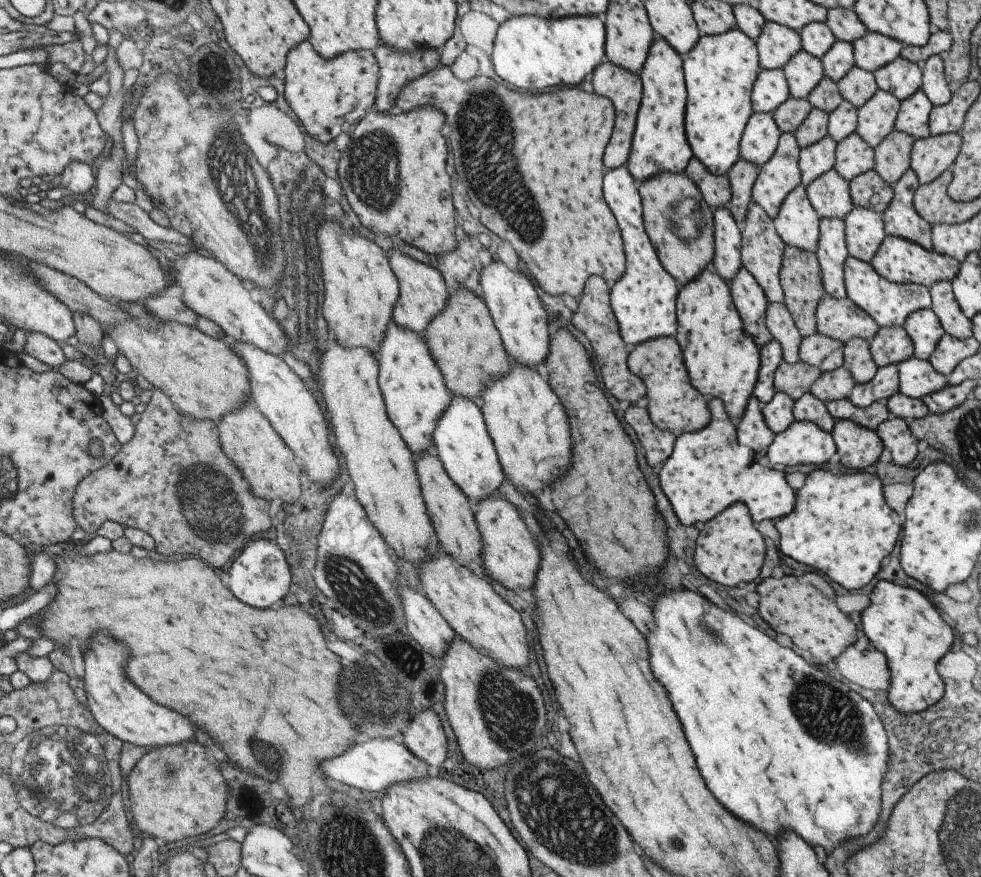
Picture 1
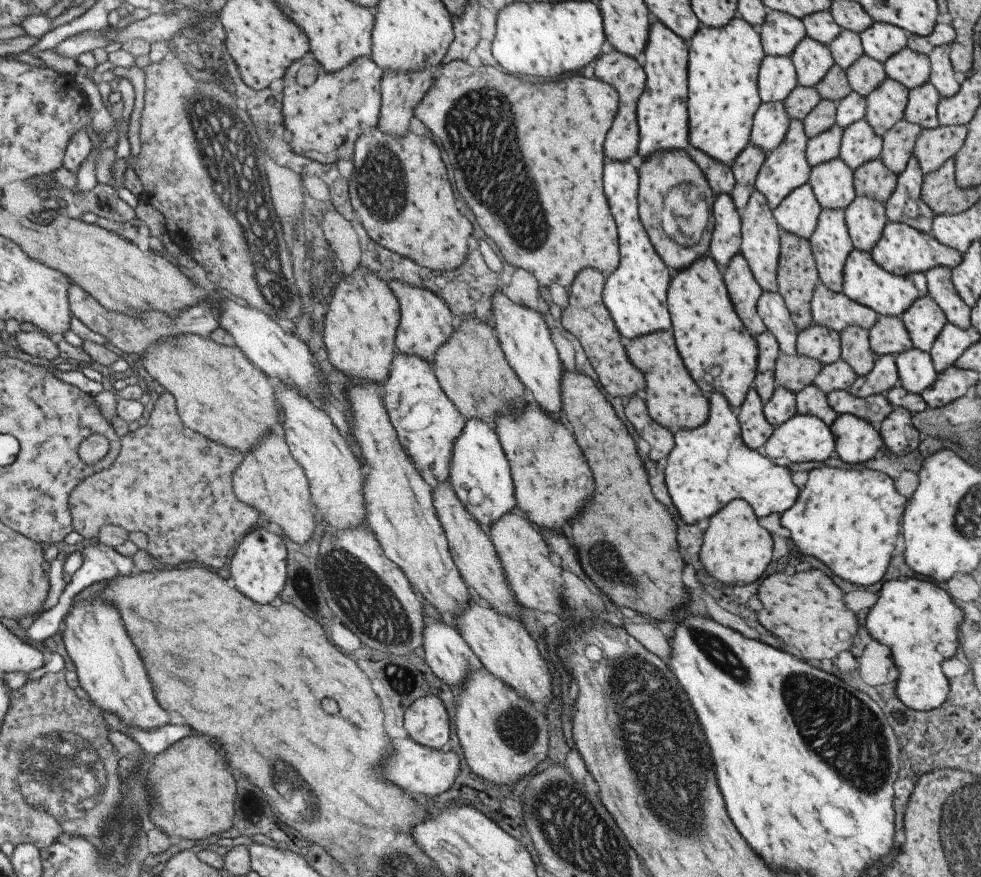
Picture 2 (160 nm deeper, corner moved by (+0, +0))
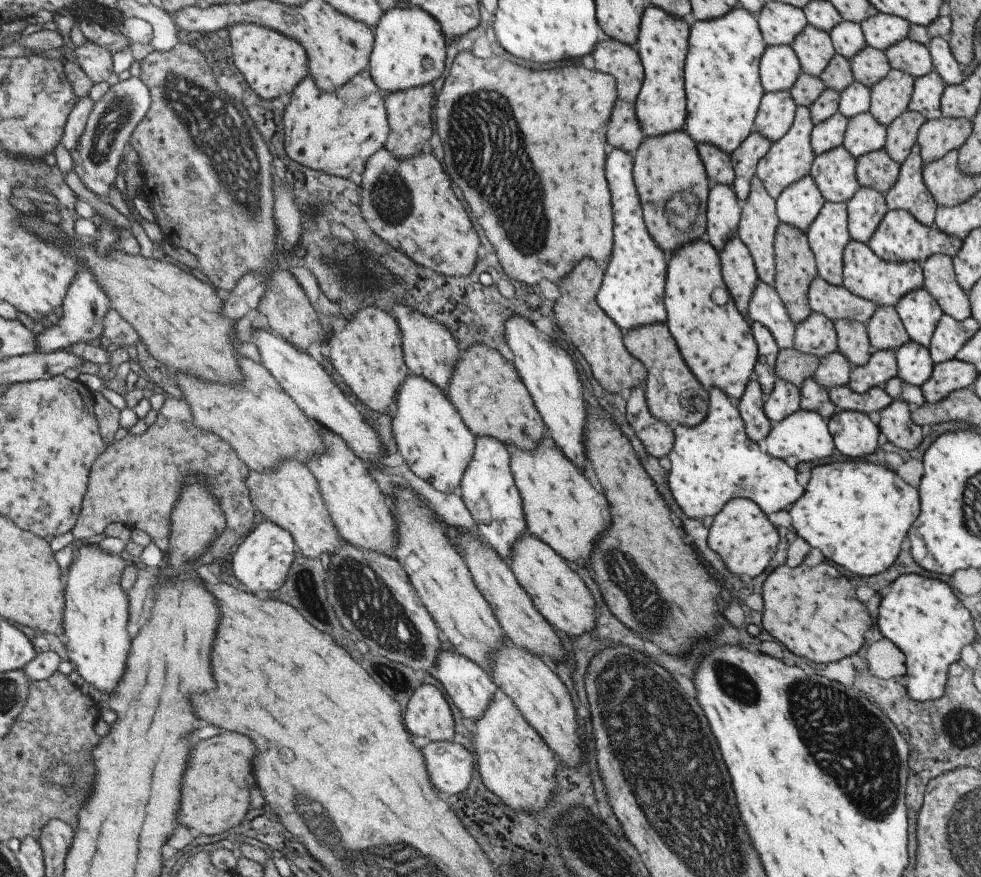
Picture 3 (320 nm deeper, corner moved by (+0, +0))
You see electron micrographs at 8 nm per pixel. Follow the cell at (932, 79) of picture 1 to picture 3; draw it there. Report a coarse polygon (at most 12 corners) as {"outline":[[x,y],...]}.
{"outline":[[933,37],[927,47],[932,68],[944,84],[965,75],[948,42]]}

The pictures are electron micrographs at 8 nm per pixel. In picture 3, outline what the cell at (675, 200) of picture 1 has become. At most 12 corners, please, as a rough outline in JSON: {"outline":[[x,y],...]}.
{"outline":[[683,129],[643,136],[633,182],[666,256],[705,237],[709,180]]}

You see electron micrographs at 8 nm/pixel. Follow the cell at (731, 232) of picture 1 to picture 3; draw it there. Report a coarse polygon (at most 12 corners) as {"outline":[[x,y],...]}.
{"outline":[[709,183],[704,239],[719,252],[736,236],[740,202]]}

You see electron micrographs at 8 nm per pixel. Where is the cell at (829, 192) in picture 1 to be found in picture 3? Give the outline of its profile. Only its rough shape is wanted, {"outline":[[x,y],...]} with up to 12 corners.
{"outline":[[842,144],[814,155],[808,173],[825,201],[859,187]]}

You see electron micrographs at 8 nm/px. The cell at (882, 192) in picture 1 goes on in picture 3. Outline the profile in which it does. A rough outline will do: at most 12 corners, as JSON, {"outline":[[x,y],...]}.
{"outline":[[884,148],[858,156],[859,186],[884,194],[900,165]]}

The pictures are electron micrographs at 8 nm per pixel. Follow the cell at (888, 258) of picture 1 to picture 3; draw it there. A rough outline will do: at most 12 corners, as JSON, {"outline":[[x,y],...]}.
{"outline":[[886,211],[867,243],[881,260],[952,257],[962,240]]}

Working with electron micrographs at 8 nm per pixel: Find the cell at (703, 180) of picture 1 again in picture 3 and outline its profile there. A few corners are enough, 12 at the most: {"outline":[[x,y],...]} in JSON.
{"outline":[[711,143],[695,148],[709,183],[731,186],[730,155]]}

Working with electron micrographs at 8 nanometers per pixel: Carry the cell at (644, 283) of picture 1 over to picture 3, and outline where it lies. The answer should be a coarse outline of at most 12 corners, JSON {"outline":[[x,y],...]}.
{"outline":[[611,150],[612,249],[595,295],[619,330],[666,320],[666,254],[631,156]]}

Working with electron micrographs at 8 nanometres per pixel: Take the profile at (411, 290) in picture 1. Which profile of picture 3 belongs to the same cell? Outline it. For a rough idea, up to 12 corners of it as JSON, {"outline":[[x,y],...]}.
{"outline":[[401,304],[389,313],[409,374],[445,395],[460,359],[442,324]]}

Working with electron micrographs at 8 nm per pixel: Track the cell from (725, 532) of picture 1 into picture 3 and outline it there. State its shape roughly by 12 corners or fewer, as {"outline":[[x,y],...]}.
{"outline":[[748,498],[728,500],[706,536],[733,574],[761,574],[777,529]]}

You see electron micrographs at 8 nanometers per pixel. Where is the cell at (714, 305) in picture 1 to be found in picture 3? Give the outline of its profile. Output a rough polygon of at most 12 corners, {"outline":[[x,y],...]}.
{"outline":[[704,238],[666,256],[666,327],[705,388],[740,398],[750,323]]}

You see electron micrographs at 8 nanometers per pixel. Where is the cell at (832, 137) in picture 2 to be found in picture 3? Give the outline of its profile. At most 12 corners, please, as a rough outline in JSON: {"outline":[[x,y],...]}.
{"outline":[[837,111],[812,125],[815,155],[842,144],[848,120]]}

